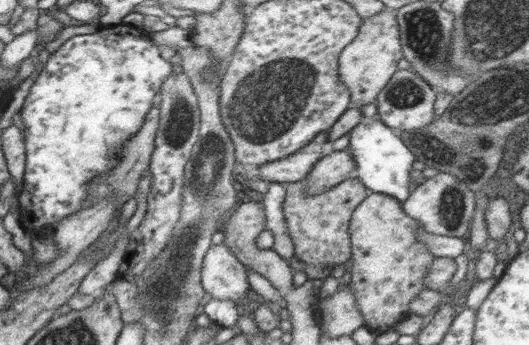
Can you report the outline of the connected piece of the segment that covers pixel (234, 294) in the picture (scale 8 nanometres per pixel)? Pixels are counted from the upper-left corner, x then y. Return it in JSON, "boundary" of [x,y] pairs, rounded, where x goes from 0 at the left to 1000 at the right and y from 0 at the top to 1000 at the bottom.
{"boundary":[[[423,707],[391,725],[380,783],[380,823],[391,861],[450,872],[474,849],[467,780]]]}

